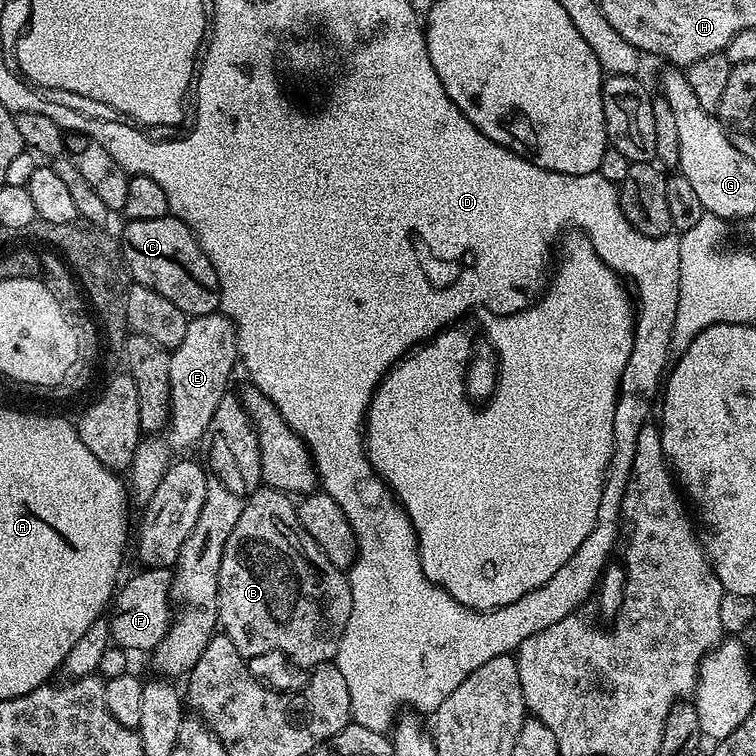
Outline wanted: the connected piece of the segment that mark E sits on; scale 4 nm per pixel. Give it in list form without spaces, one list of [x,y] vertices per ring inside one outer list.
[[[219,311],[191,317],[186,326],[186,338],[182,338],[179,346],[170,352],[170,410],[166,431],[163,435],[145,435],[134,450],[130,469],[130,500],[133,505],[145,506],[154,498],[158,482],[162,482],[162,474],[166,474],[168,465],[173,463],[172,448],[199,445],[206,434],[206,426],[210,426],[210,418],[214,418],[214,409],[229,391],[228,379],[235,368],[238,368],[238,353],[236,327],[232,319]]]

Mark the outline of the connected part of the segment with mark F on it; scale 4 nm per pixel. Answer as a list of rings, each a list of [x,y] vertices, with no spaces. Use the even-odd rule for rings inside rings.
[[[144,568],[137,576],[119,585],[110,604],[110,615],[107,617],[108,634],[115,647],[129,653],[151,653],[162,642],[168,633],[174,615],[172,603],[172,572],[166,568]]]

